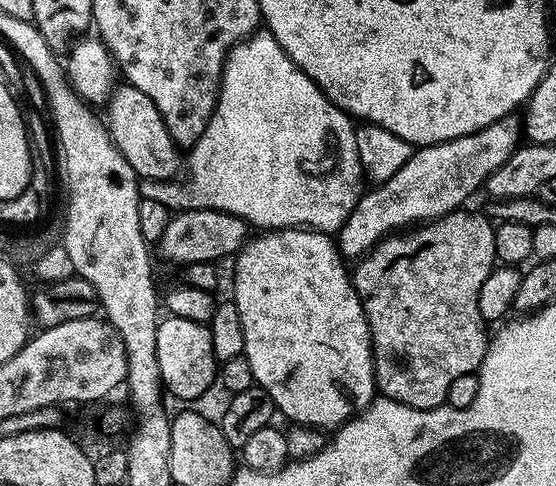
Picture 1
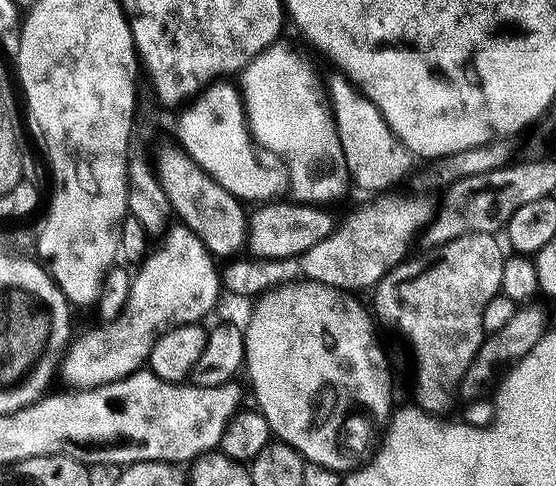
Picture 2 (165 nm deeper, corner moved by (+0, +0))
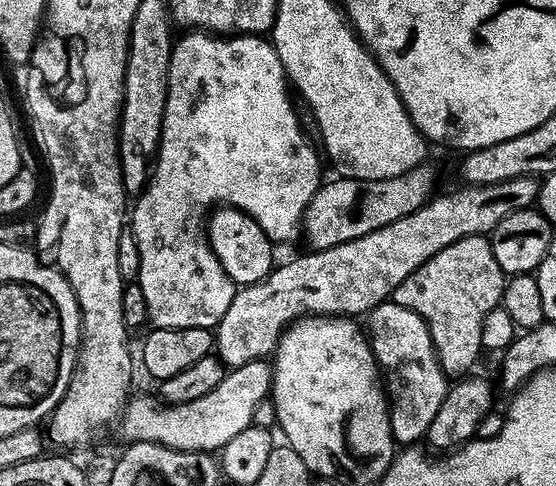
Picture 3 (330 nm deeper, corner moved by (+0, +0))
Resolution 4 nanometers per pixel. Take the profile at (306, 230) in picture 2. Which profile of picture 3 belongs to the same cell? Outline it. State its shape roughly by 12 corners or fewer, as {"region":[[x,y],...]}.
{"region":[[425,162],[386,180],[321,183],[302,236],[319,250],[414,215],[437,191]]}

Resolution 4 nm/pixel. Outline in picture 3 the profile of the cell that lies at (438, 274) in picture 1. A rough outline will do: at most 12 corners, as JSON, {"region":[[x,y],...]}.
{"region":[[487,235],[418,266],[390,300],[427,322],[445,376],[482,356],[506,273]]}

